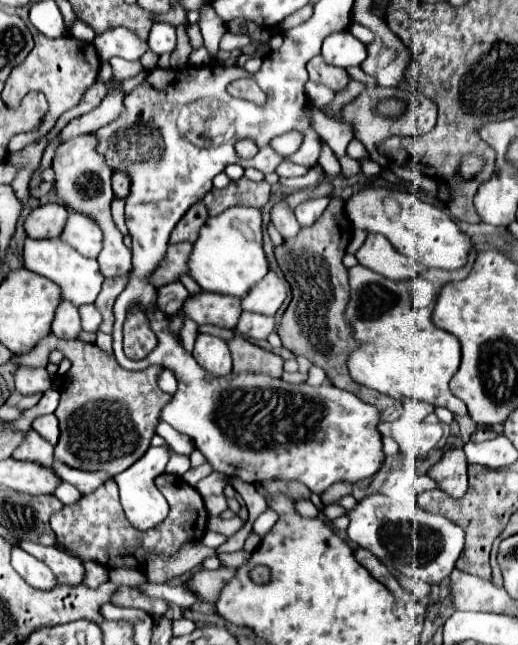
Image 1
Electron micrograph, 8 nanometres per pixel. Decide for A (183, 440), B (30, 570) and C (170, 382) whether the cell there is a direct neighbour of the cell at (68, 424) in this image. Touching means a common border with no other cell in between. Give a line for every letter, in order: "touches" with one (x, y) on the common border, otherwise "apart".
A: touches (155, 428)
B: apart
C: touches (159, 387)

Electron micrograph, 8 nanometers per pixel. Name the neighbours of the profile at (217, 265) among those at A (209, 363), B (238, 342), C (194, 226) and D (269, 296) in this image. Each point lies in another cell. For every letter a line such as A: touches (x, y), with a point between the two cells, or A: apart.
A: apart
B: apart
C: touches (199, 229)
D: touches (255, 284)

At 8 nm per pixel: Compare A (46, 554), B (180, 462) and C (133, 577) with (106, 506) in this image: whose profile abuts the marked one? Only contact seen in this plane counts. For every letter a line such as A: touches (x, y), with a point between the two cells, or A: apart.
A: touches (70, 553)
B: touches (172, 473)
C: touches (126, 569)

